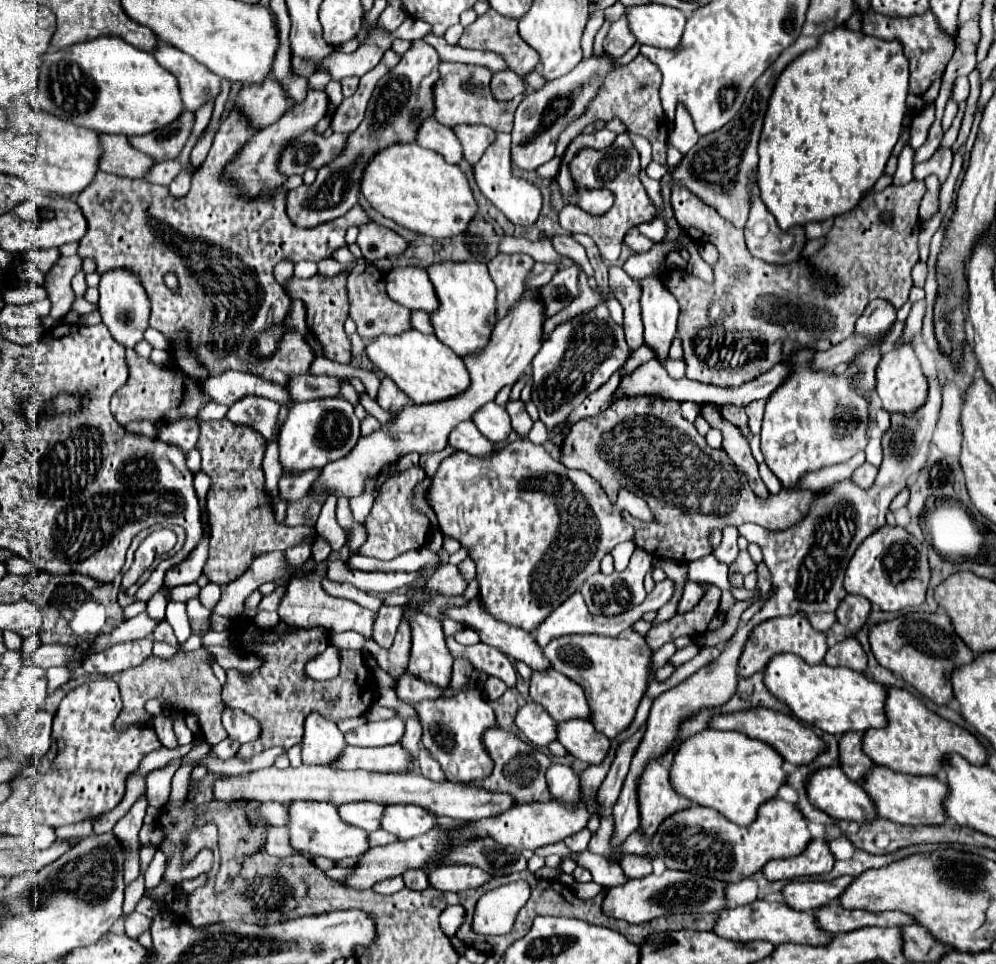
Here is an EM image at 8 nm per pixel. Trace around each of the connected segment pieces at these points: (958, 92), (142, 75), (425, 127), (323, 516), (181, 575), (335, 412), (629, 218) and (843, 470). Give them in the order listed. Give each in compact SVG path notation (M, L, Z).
M961 76L961 78L955 80L953 100L955 100L955 102L961 102L961 100L965 100L967 96L969 96L969 80L967 80L965 76Z
M103 36L91 42L69 46L67 50L43 54L39 86L27 98L35 110L45 110L57 118L63 118L83 128L91 128L99 134L149 134L157 128L171 124L183 112L177 80L163 66L159 66L159 62L149 52L139 50L117 36Z
M433 116L423 120L423 124L419 126L419 134L415 136L415 142L421 148L441 154L449 164L459 164L463 158L461 144L459 144L457 136L453 134L453 130L435 122Z
M333 496L327 498L327 502L321 508L321 514L317 518L315 528L317 528L319 536L323 536L323 538L327 538L331 542L333 550L339 550L339 546L345 544L345 532L335 520L335 502L337 502L337 498L333 498Z
M203 532L199 546L185 558L179 566L173 566L167 576L165 576L165 586L177 586L177 584L191 584L201 576L201 570L207 560L207 550L209 550L209 538L207 532Z
M319 398L291 406L287 422L279 434L279 462L283 472L303 474L323 468L333 460L343 458L359 440L359 418L345 398Z
M627 136L627 154L607 154L607 150L583 148L571 160L569 172L571 172L573 182L579 188L587 188L587 190L609 188L615 196L615 204L603 216L593 216L593 214L587 214L585 210L581 210L575 204L567 204L559 212L561 228L567 230L567 232L589 234L595 240L595 244L599 246L601 256L611 264L617 262L619 254L621 254L621 246L623 246L623 236L627 234L627 230L633 228L639 222L651 222L657 216L657 210L655 210L653 202L649 200L643 184L637 178L637 172L639 172L639 154L637 154L637 150L633 148L629 136Z
M859 452L857 456L853 456L851 460L843 462L843 464L837 464L833 466L827 466L823 470L817 470L817 472L811 472L811 474L805 474L803 480L799 480L799 490L813 490L817 491L819 488L825 488L833 482L839 482L839 480L845 480L845 478L851 478L853 470L857 466L861 466L865 462L865 452Z

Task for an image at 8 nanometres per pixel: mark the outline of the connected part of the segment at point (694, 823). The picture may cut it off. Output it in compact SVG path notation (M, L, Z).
M773 798L759 808L759 814L751 826L737 826L721 816L713 808L699 804L671 814L665 818L651 840L651 854L661 858L667 868L693 872L709 878L723 880L727 884L739 882L745 876L759 872L773 858L791 858L805 850L811 834L803 814L785 800Z

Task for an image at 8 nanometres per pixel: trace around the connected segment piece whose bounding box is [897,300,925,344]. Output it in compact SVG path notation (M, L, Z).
M919 300L919 302L913 304L911 314L909 314L909 318L905 320L905 324L907 324L907 326L905 326L905 334L903 334L903 338L901 338L897 344L901 344L901 342L909 342L911 336L917 334L917 332L921 330L923 316L925 316L925 300Z

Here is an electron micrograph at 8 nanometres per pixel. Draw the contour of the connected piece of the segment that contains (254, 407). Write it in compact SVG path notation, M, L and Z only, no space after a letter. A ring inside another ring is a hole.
M245 396L227 410L225 418L231 420L233 424L247 424L261 432L267 440L273 440L277 432L277 412L279 412L277 402L257 396Z

